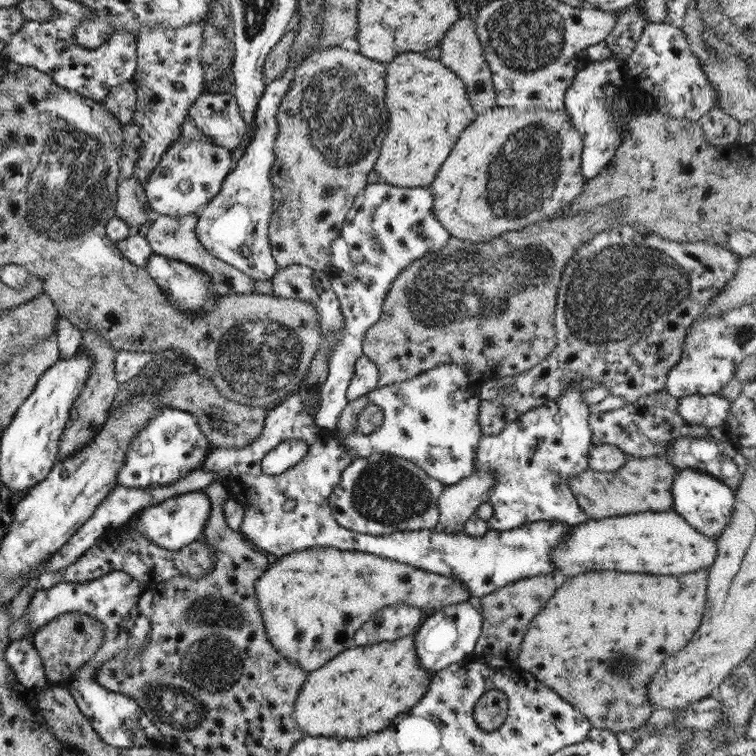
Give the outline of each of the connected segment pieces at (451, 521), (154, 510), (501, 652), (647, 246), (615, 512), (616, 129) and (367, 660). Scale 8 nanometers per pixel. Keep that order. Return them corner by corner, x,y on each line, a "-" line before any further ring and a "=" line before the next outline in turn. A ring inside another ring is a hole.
472,472
458,483
450,484
441,491
437,503
438,530
463,531
463,524
473,515
481,503
487,502
489,489
493,487
491,472
=
203,489
186,492
177,496
167,497
161,502
139,508
131,517
121,525
117,531
121,535
139,535
147,537
155,545
167,550
177,550
191,544
197,538
197,532
202,529
211,512
211,500
=
552,575
527,576
515,581
485,596
470,599
477,609
481,606
480,632
470,657
493,670
517,666
518,650
529,621
541,610
556,589
=
623,224
607,228
605,231
597,233
588,241
575,250
575,254
565,263
561,280
557,289
556,304
554,307
552,324
554,327
554,347
547,357
541,360
526,372
511,376
497,377
479,386
479,426
483,435
496,436
509,421
516,419
519,415
529,411
529,409
541,406
548,400
555,399
561,394
563,388
574,378
587,378
595,381
596,384
603,384
607,388
609,396
619,396
626,404
641,398
641,396
651,395
653,392
662,392
665,388
665,381
669,370
678,362
682,354
682,341
687,328
704,312
704,309
715,299
721,288
731,280
731,276
737,270
736,255
728,248
719,245
711,245
703,241
673,241
665,240
663,236
647,232
641,224
=
631,457
613,473
591,469
577,473
569,479
569,490
581,511
590,519
623,516
639,512
665,512
672,509
671,482
678,468
663,457
=
611,53
609,58
591,61
573,75
569,87
564,94
564,109
573,128
582,138
580,169
585,180
592,179
603,171
606,164
613,158
616,148
622,143
621,125
615,123
616,109
625,109
626,102
615,95
617,86
625,84
627,72
625,60
=
415,630
393,641
354,646
308,672
291,715
303,736
356,739
383,730
396,716
411,710
427,692
433,675
417,661

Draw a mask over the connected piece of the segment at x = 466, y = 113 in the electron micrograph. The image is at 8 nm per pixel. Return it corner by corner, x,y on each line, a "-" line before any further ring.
424,53
399,54
385,66
385,100
384,106
389,114
389,124
373,166
379,174
380,182
395,185
401,188
429,187
435,174
439,170
445,156
449,154
457,134
467,128
467,125
476,117
476,113
468,104
465,86
453,71
449,72
438,59
430,59

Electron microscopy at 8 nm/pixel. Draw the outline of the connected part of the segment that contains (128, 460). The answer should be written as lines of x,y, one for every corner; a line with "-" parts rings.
159,407
151,419
131,438
125,451
123,465
119,467
117,485
133,488
151,486
171,486
179,478
187,476
199,468
212,444
207,441
203,432
197,427
197,419
188,412
169,407

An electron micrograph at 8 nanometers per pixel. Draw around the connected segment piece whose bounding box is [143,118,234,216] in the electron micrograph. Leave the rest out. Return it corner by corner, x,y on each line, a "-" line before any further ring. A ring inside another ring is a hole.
185,118
179,128
179,136
171,140
167,150
159,156
159,164
143,182
148,206
155,214
167,216
198,212
219,192
221,183
233,164
229,150
213,144
209,137

